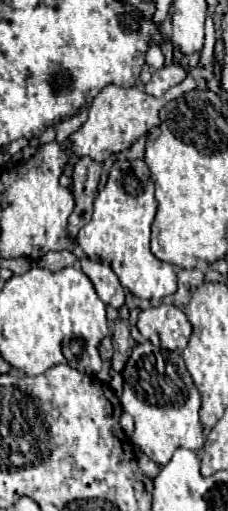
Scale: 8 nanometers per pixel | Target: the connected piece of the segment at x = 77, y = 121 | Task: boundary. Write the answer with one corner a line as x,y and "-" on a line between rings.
84,105
78,115
68,117
68,119
64,119
62,123
56,125
56,141
66,141
76,129
82,127
82,123
84,123
86,119
88,119
88,107

